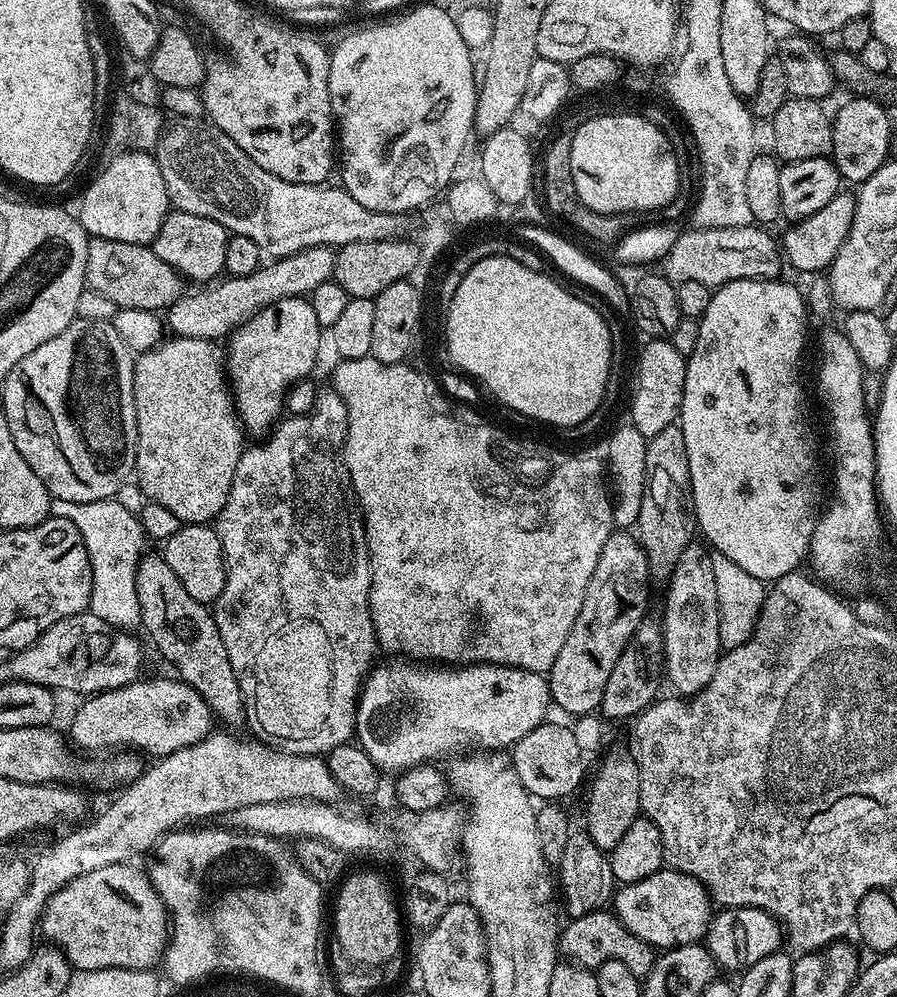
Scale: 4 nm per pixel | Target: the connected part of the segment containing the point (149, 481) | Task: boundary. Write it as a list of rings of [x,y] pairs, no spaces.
[[[185,336],[165,339],[148,352],[141,352],[134,360],[134,406],[136,407],[136,467],[134,480],[140,483],[147,499],[158,506],[166,506],[184,524],[207,524],[215,521],[226,506],[230,486],[234,482],[234,470],[240,461],[240,454],[246,447],[246,433],[236,415],[236,406],[226,383],[226,372],[222,367],[222,356],[216,353],[217,345],[210,340],[195,340]]]

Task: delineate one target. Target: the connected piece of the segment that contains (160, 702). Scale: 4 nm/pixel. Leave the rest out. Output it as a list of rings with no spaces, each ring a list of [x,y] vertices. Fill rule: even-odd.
[[[141,678],[109,692],[89,695],[85,699],[88,701],[72,716],[71,743],[76,743],[81,753],[135,750],[140,754],[149,752],[152,758],[159,758],[205,740],[214,728],[212,708],[198,690],[179,678],[171,679]]]

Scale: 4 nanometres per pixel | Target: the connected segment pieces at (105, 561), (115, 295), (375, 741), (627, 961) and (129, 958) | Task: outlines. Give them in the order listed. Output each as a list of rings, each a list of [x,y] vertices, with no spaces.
[[[116,498],[98,502],[66,502],[53,499],[50,512],[53,516],[61,516],[74,522],[74,526],[78,526],[78,534],[82,534],[82,542],[86,542],[92,570],[90,611],[117,630],[136,630],[141,627],[136,568],[140,564],[140,557],[146,552],[146,537],[139,515],[118,501]]]
[[[97,236],[91,237],[88,242],[84,279],[91,291],[102,294],[102,298],[110,298],[117,309],[137,308],[159,313],[186,292],[185,277],[162,262],[162,258],[158,258],[149,245],[114,242]]]
[[[400,662],[404,664],[380,664],[369,671],[364,678],[364,686],[360,689],[360,698],[356,702],[356,730],[358,743],[364,749],[381,773],[396,772],[403,774],[411,769],[427,765],[429,762],[438,762],[443,756],[451,757],[452,748],[464,748],[467,744],[477,744],[480,750],[508,750],[516,744],[530,730],[549,719],[548,708],[553,707],[552,691],[548,689],[548,681],[541,673],[532,672],[529,668],[507,668],[504,664],[466,664],[463,666],[429,666],[424,662]]]
[[[599,910],[586,913],[585,916],[576,919],[569,919],[561,931],[558,952],[565,961],[593,970],[608,960],[617,960],[622,962],[622,966],[626,966],[626,970],[630,970],[630,974],[641,978],[650,974],[657,958],[657,953],[652,945],[642,942],[642,938],[630,934],[630,930],[626,930],[626,926],[622,926],[622,922],[612,910]]]
[[[121,862],[102,866],[90,874],[74,878],[62,890],[58,890],[44,913],[40,916],[38,932],[45,936],[49,945],[55,946],[67,956],[73,969],[102,970],[103,968],[142,968],[151,969],[161,963],[164,949],[168,947],[170,917],[156,887],[148,880],[147,871],[135,868],[135,863]]]

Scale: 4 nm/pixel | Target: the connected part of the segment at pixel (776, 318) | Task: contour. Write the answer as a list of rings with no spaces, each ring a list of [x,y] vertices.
[[[783,279],[775,280],[735,280],[729,284],[723,284],[722,287],[715,289],[710,298],[710,306],[706,306],[706,314],[701,316],[700,333],[698,334],[698,346],[694,346],[694,354],[687,357],[686,360],[686,378],[684,379],[684,393],[682,394],[682,406],[678,423],[682,430],[682,438],[686,438],[686,458],[690,462],[690,482],[692,483],[692,511],[696,513],[696,522],[698,525],[699,535],[721,556],[730,558],[730,562],[738,562],[746,574],[765,582],[775,582],[782,579],[786,574],[797,571],[805,563],[808,555],[808,547],[812,541],[812,535],[816,529],[817,519],[822,511],[822,500],[820,504],[820,495],[825,495],[826,488],[820,485],[820,468],[816,465],[816,460],[812,457],[812,440],[808,437],[808,400],[804,397],[804,384],[800,381],[800,355],[804,352],[804,335],[808,332],[808,312],[804,309],[804,296],[792,284],[783,284]]]

